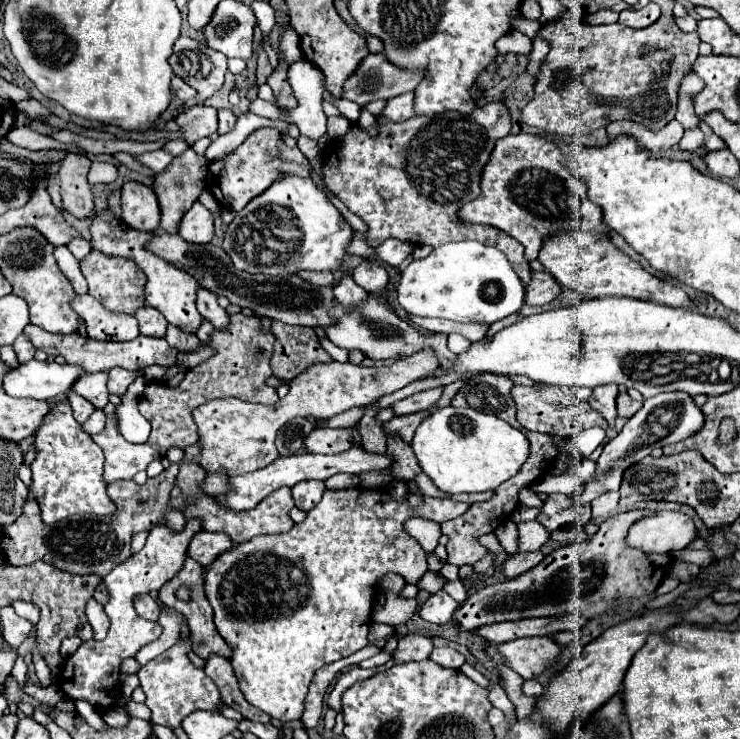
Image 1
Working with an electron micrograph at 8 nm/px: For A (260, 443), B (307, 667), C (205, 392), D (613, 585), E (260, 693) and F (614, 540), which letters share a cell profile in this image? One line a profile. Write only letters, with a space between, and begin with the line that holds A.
A
B E
C
D F

